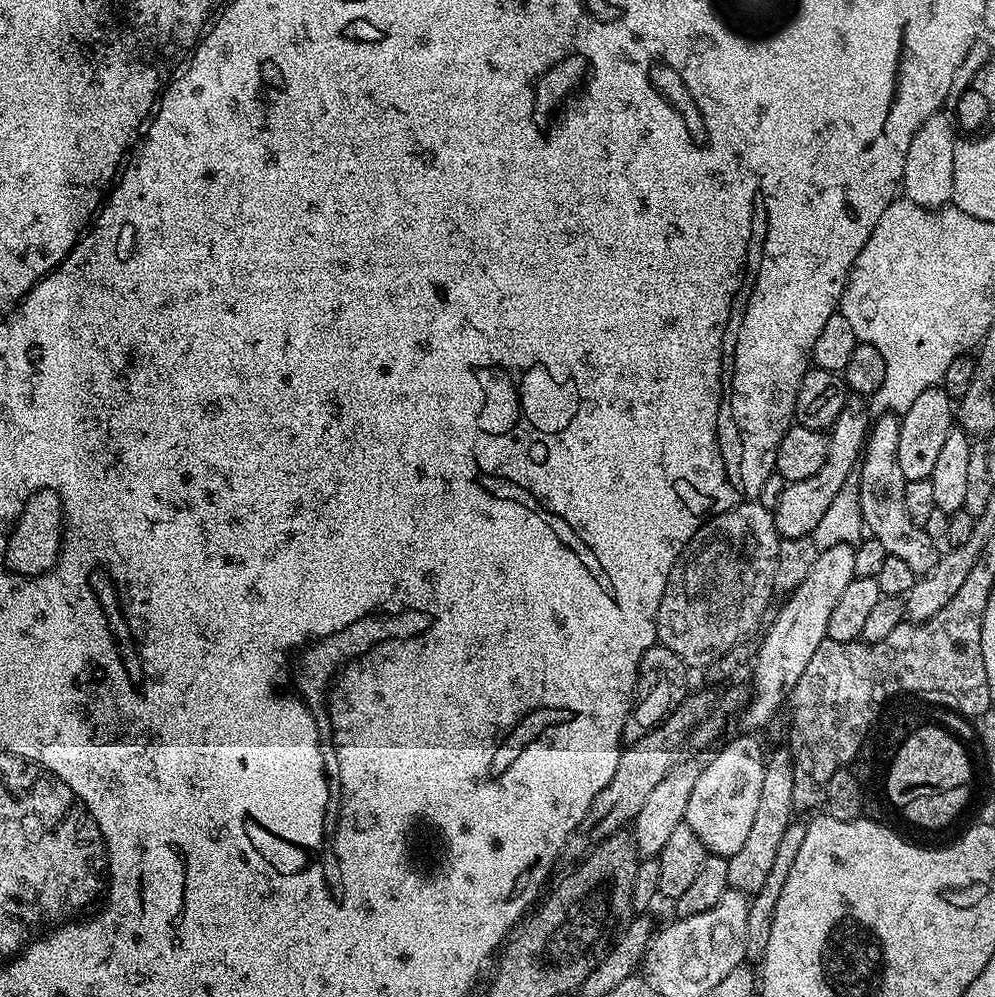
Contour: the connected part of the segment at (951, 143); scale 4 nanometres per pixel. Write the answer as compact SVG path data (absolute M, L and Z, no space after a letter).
M947 111L936 112L914 134L910 142L910 150L906 150L904 163L904 179L902 192L909 200L913 200L923 208L943 208L952 199L954 190L954 150L958 141L958 132L954 120Z

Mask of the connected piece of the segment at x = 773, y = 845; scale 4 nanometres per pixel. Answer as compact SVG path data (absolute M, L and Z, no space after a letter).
M780 746L776 753L769 755L766 760L762 791L758 798L758 810L754 813L754 822L750 826L750 835L742 845L738 854L727 857L729 889L751 894L762 890L762 885L774 867L774 857L778 845L782 843L782 834L786 834L786 826L794 819L794 774L792 773L792 754L787 747Z

